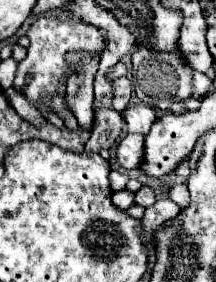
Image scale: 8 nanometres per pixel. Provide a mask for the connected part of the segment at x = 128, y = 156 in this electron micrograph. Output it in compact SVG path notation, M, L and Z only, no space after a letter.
M127 134L125 138L121 138L117 144L115 158L117 158L117 164L125 170L139 168L141 160L143 160L143 136Z

